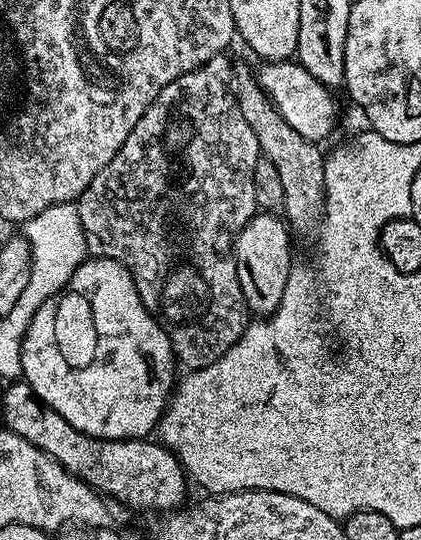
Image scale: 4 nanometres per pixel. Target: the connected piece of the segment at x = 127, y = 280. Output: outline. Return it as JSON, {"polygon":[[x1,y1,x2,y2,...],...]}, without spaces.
{"polygon":[[86,258,60,294,39,305,21,339,24,382,42,403,57,411,76,430,90,436,148,436,175,386,173,367,175,356,165,328,143,305,129,268,114,259]]}

